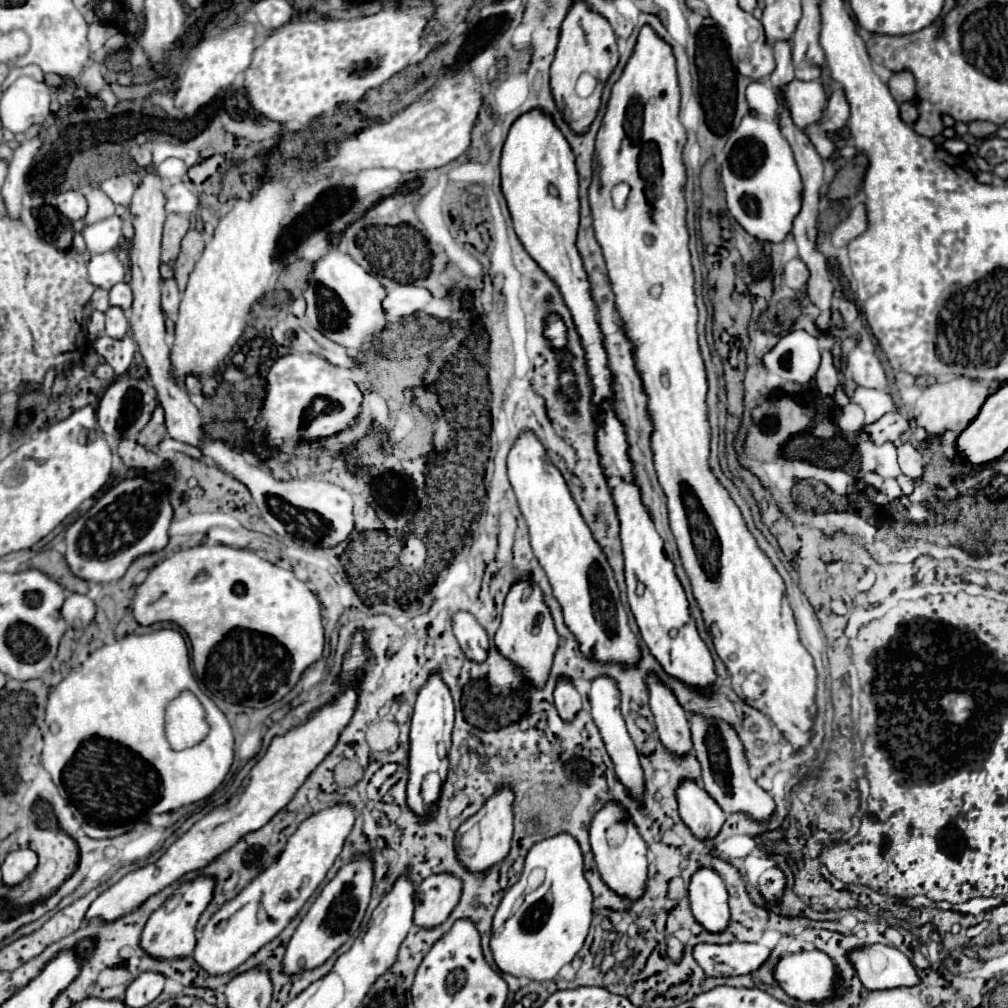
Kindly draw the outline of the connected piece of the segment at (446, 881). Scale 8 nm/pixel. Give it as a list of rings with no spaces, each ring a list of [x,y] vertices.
[[[431,875],[415,889],[413,923],[419,927],[437,927],[455,909],[461,895],[461,883],[453,875]]]

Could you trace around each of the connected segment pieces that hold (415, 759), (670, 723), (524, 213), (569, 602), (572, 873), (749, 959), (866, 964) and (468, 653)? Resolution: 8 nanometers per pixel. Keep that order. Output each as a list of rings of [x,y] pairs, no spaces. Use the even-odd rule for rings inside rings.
[[[437,673],[429,677],[429,681],[423,685],[423,689],[417,695],[415,713],[411,719],[411,731],[409,731],[409,781],[407,781],[407,809],[419,817],[423,815],[423,801],[421,801],[421,783],[425,773],[437,771],[443,779],[447,777],[447,753],[451,747],[451,729],[453,729],[453,717],[455,707],[451,699],[451,691],[447,691],[445,683]]]
[[[649,677],[647,685],[651,693],[651,711],[655,715],[657,733],[663,747],[675,757],[685,757],[693,745],[685,711],[677,703],[671,689],[659,683],[657,677]]]
[[[531,109],[517,117],[509,129],[509,135],[501,153],[501,191],[507,199],[507,207],[513,219],[513,229],[521,239],[527,253],[551,275],[551,279],[561,289],[567,307],[575,319],[577,331],[581,335],[587,365],[593,383],[593,401],[611,395],[611,371],[607,367],[607,355],[603,349],[603,335],[597,323],[595,303],[591,299],[587,275],[575,247],[577,227],[579,227],[579,175],[575,169],[573,151],[553,123],[551,115],[543,109]]]
[[[531,431],[517,439],[509,453],[507,467],[519,509],[529,525],[533,553],[547,573],[553,595],[563,609],[565,625],[577,639],[581,653],[601,663],[637,667],[641,661],[641,641],[627,623],[627,613],[621,603],[613,571],[575,507],[565,479],[547,459],[543,445]],[[625,643],[635,643],[635,655],[629,653]]]
[[[555,835],[529,851],[521,879],[507,889],[493,917],[491,951],[497,967],[513,977],[553,979],[559,969],[573,961],[583,947],[593,915],[593,895],[583,875],[583,853],[571,835]],[[537,867],[545,869],[543,883],[527,891],[529,873]]]
[[[701,943],[693,949],[693,957],[711,977],[733,977],[757,971],[771,955],[769,947],[759,943]]]
[[[869,945],[851,953],[851,961],[867,989],[913,987],[921,979],[911,961],[895,947]]]
[[[459,611],[453,615],[453,633],[467,659],[475,663],[483,663],[487,659],[487,653],[491,647],[489,635],[471,613]]]

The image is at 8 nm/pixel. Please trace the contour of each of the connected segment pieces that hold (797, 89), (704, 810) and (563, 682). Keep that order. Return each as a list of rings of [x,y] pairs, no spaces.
[[[791,81],[787,87],[783,87],[783,97],[789,103],[793,121],[799,129],[807,129],[823,119],[825,111],[825,91],[819,81]]]
[[[683,781],[677,789],[677,801],[681,819],[697,839],[713,839],[721,831],[727,815],[699,783]]]
[[[559,679],[555,687],[555,707],[561,719],[571,721],[581,711],[581,697],[569,679]]]

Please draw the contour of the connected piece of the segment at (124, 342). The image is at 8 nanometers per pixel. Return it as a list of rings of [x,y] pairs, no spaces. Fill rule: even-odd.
[[[99,335],[91,347],[115,369],[115,375],[123,375],[135,355],[135,341],[131,337],[123,337],[117,341],[107,335]]]

